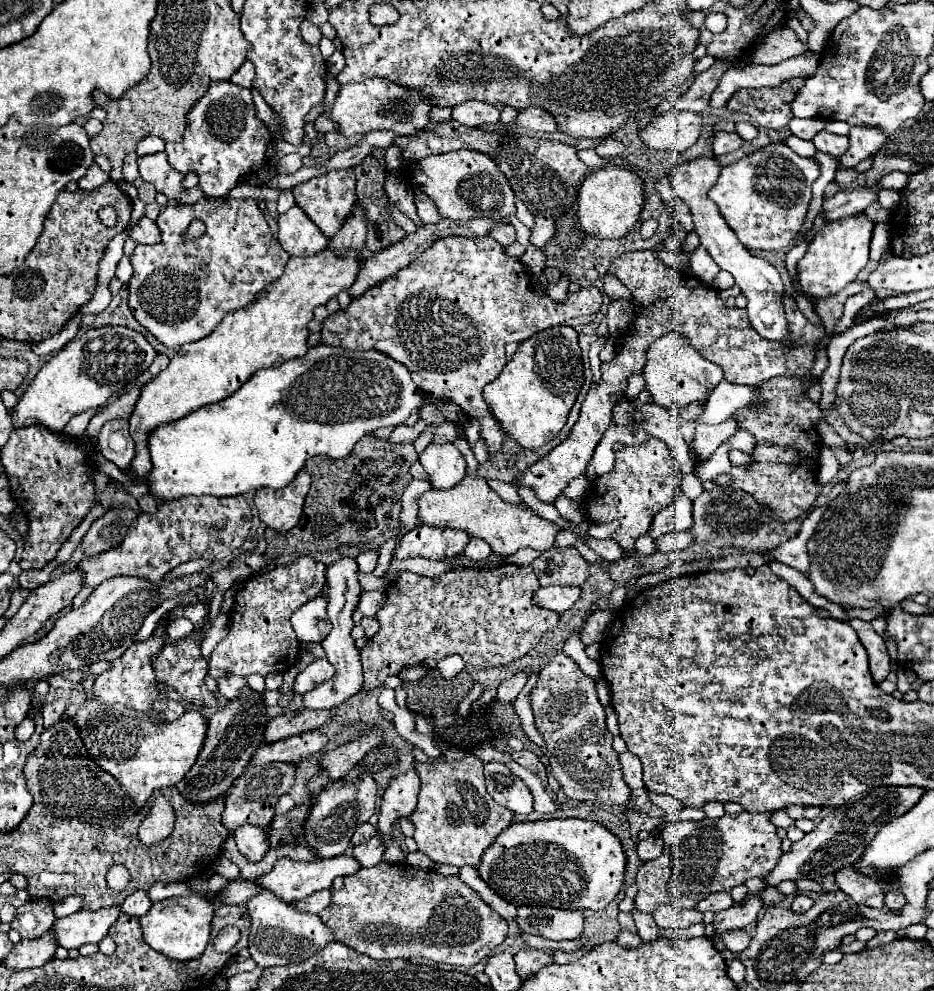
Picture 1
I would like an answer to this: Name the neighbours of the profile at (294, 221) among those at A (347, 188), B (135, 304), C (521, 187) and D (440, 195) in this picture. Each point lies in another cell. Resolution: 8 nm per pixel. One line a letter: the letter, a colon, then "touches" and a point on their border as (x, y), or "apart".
A: touches (308, 216)
B: touches (282, 246)
C: apart
D: apart

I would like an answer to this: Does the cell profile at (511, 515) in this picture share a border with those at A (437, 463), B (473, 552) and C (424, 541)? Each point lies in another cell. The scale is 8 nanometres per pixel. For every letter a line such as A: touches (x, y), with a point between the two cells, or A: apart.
A: touches (449, 487)
B: touches (484, 541)
C: touches (448, 527)

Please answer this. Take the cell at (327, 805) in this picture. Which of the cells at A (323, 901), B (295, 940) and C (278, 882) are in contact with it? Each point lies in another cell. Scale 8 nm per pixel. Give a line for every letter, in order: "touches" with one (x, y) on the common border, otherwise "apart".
A: apart
B: apart
C: touches (335, 855)

